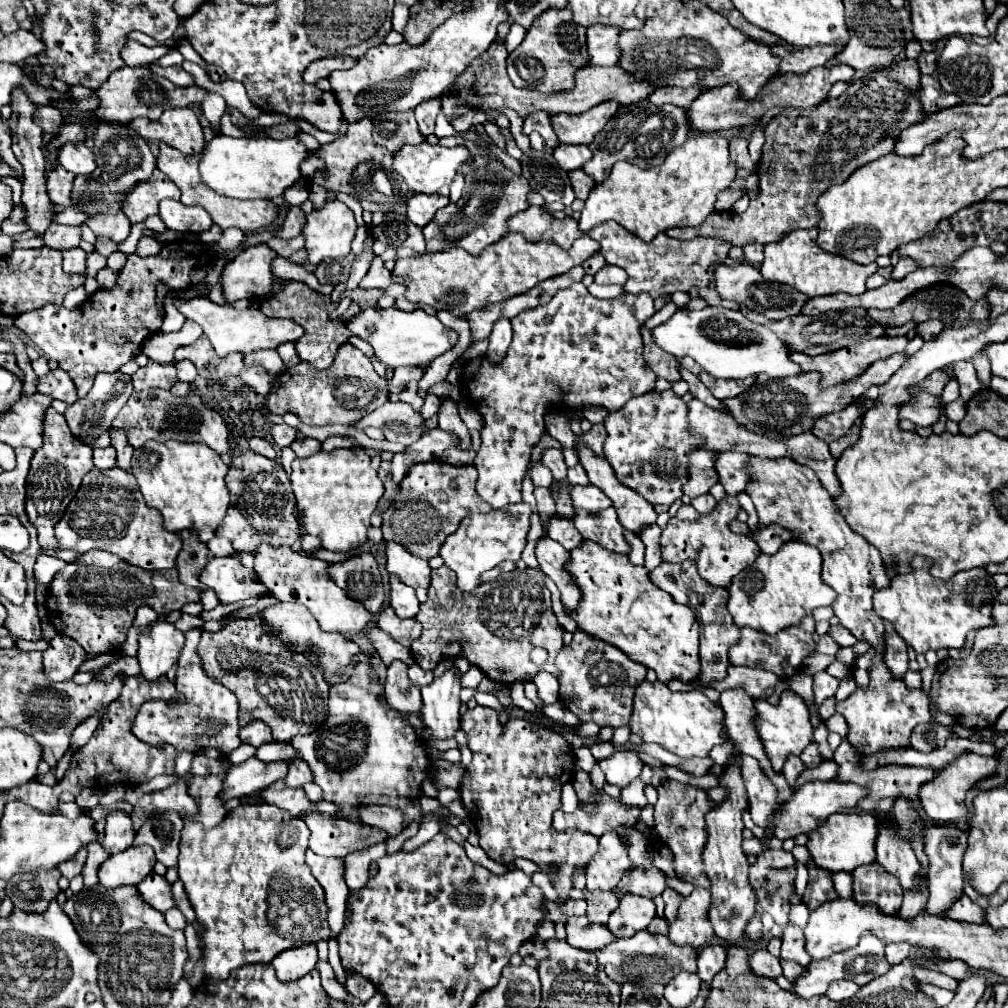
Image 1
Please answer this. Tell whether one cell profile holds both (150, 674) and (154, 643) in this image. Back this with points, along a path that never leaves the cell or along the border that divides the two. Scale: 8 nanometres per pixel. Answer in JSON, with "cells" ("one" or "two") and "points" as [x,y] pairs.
{"cells":"one","points":[[155,658]]}

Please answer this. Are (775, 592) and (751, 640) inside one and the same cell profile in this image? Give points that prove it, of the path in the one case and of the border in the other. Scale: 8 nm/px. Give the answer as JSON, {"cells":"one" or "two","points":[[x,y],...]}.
{"cells":"two","points":[[741,628],[752,628],[774,636],[784,629],[800,624],[807,616],[812,616]]}

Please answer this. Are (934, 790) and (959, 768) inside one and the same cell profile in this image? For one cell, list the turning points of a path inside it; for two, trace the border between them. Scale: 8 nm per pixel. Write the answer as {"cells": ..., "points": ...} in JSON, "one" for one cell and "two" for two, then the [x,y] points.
{"cells":"one","points":[[948,782]]}

